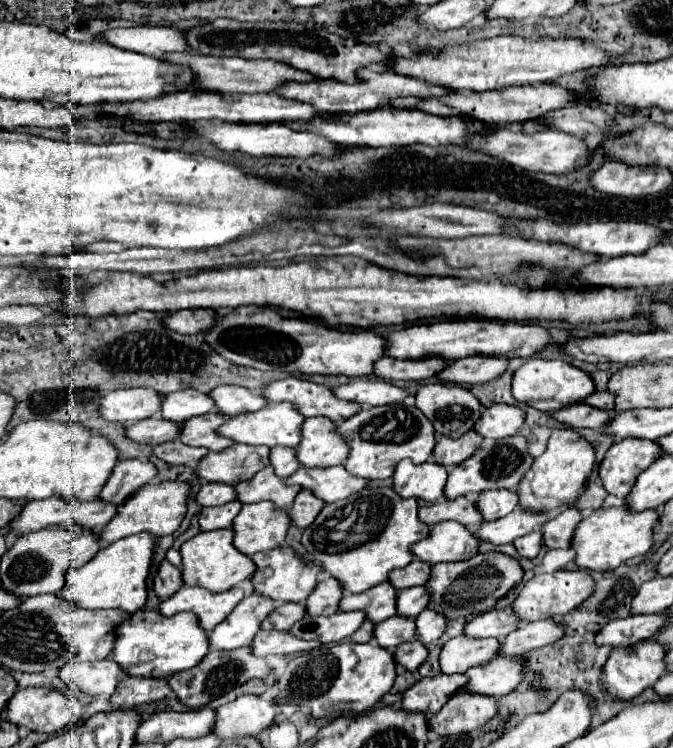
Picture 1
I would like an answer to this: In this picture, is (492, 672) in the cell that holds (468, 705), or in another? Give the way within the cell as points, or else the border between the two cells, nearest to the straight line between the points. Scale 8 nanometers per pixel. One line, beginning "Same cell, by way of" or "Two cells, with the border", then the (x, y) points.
Two cells, with the border (462, 690), (466, 691), (469, 695), (493, 696), (495, 698), (498, 698)

